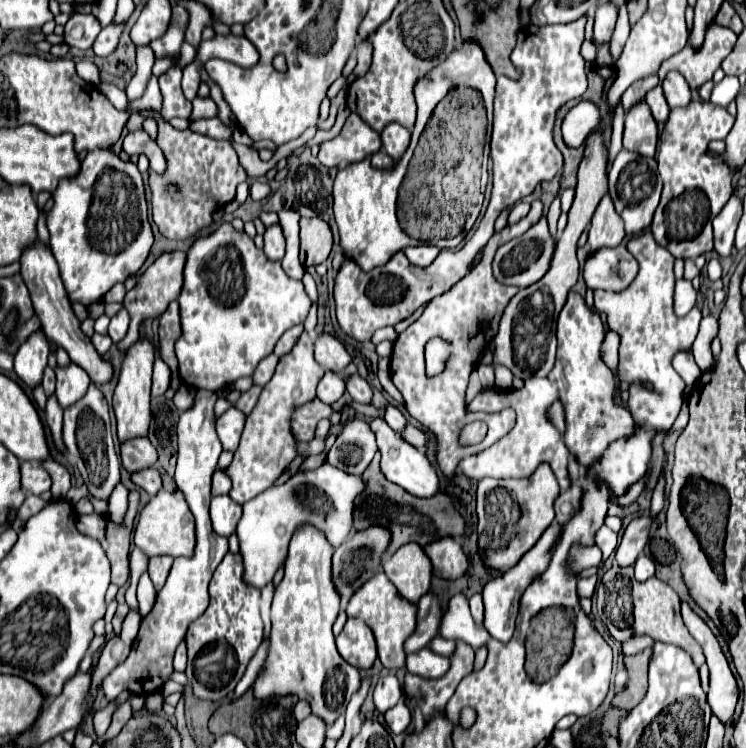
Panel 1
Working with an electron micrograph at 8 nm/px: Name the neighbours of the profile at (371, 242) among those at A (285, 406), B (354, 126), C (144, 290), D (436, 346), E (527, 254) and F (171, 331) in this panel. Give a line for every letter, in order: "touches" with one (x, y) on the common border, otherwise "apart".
A: apart
B: touches (354, 162)
C: apart
D: apart
E: apart
F: apart

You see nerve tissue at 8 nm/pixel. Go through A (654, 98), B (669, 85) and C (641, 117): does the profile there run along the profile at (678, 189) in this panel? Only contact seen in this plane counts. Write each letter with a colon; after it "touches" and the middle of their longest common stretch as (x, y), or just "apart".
A: touches (667, 115)
B: touches (681, 106)
C: touches (656, 144)

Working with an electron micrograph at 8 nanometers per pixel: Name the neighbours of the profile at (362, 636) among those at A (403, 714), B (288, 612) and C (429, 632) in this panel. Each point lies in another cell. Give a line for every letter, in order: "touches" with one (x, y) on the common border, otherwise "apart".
A: apart
B: touches (343, 658)
C: apart

